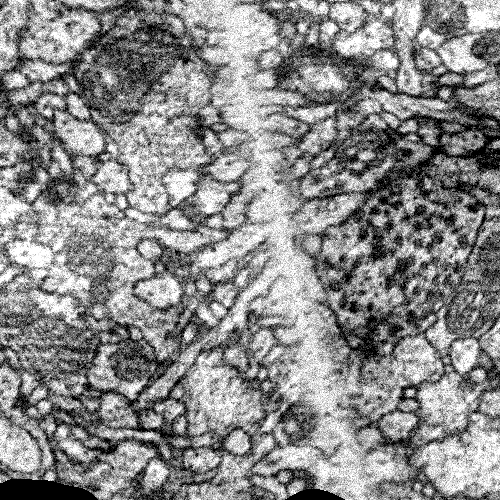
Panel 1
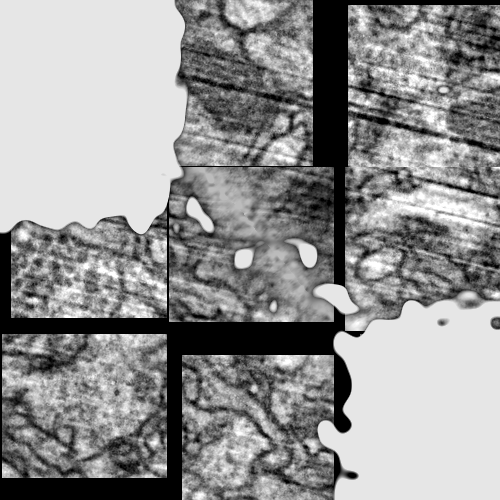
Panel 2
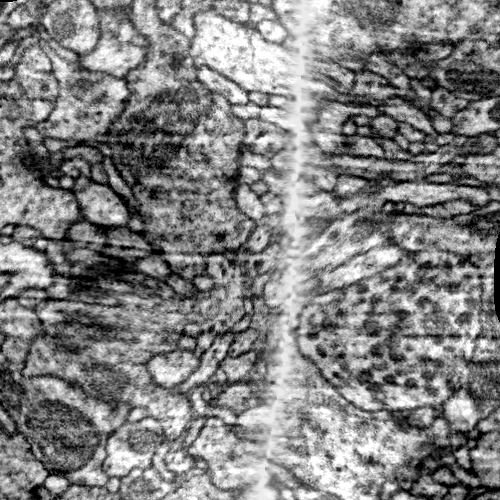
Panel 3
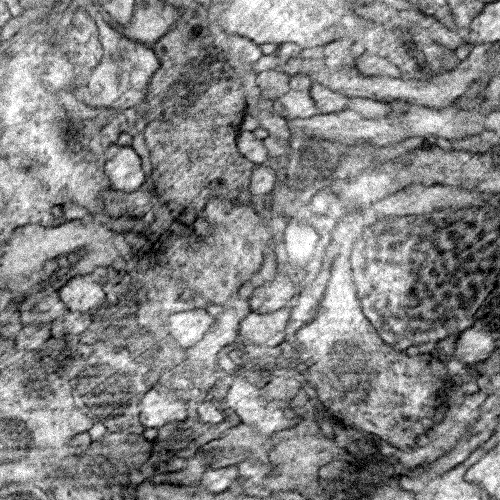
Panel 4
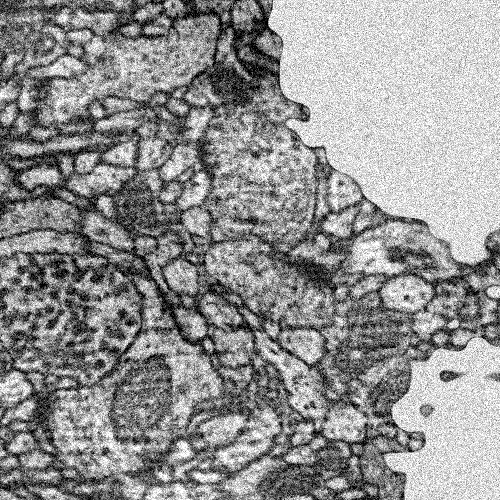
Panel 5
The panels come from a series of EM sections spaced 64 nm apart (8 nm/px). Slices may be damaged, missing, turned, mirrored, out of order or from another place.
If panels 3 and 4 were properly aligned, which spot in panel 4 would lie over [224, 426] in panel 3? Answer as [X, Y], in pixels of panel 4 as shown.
[256, 384]

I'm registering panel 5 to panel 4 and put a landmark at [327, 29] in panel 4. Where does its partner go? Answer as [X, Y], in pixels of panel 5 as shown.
[120, 84]

